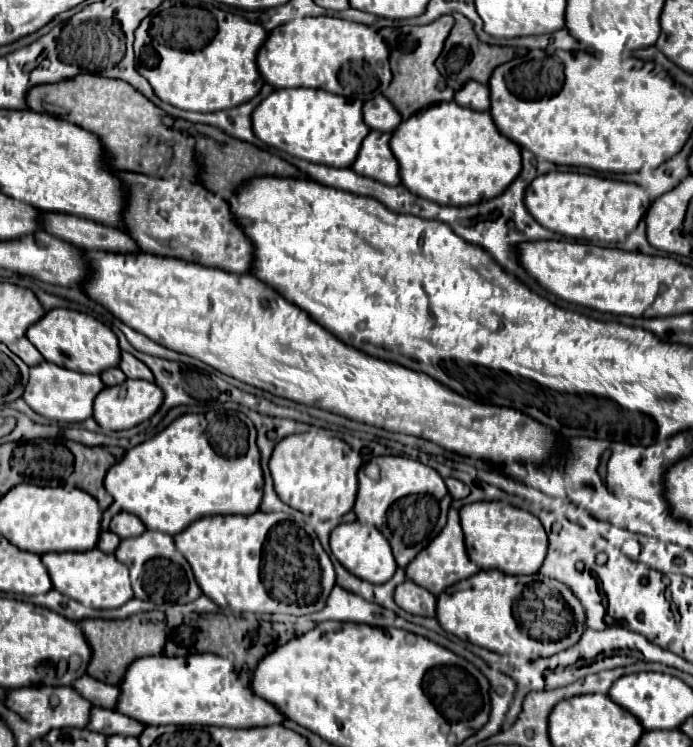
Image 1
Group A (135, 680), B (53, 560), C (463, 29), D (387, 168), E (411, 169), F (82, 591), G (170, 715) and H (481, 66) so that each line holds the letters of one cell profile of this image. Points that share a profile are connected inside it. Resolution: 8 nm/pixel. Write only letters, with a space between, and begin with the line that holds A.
A G
B F
C H
D
E

